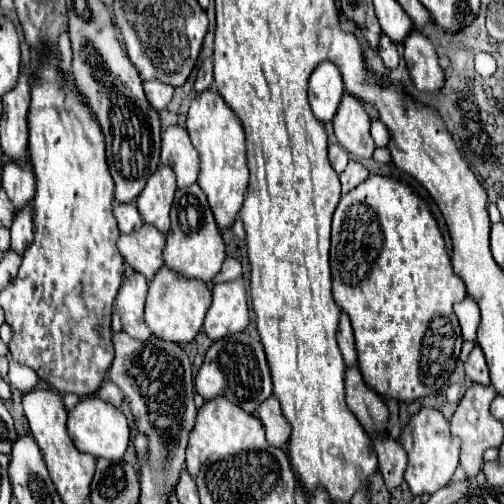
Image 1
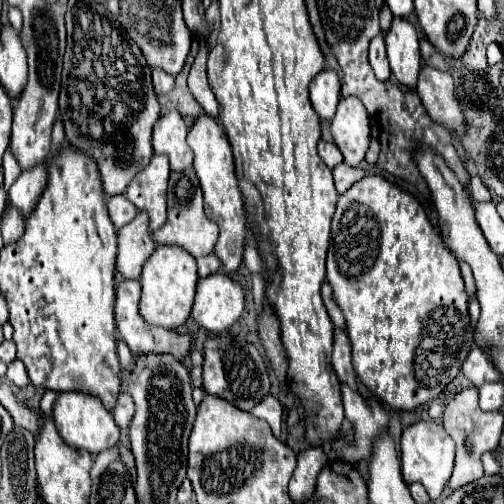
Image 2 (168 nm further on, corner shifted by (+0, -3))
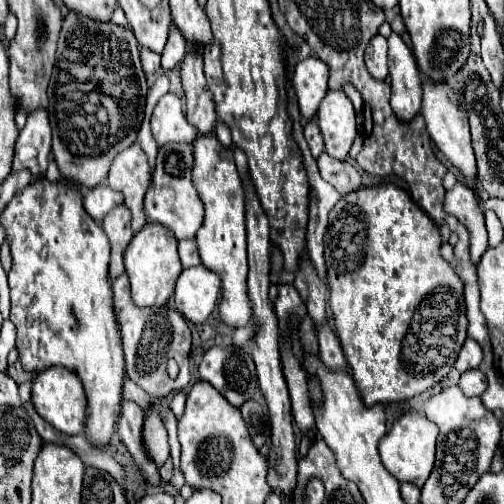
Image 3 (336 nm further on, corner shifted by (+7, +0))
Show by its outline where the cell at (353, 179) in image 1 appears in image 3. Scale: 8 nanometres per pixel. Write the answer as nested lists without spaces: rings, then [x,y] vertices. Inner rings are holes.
[[[321,153],[317,163],[321,177],[329,181],[341,195],[347,195],[353,189],[361,187],[361,173],[349,161],[337,161],[327,153]]]

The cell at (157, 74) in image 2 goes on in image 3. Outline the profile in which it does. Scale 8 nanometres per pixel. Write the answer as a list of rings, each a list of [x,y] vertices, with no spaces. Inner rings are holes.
[[[141,47],[141,63],[147,75],[155,75],[161,71],[161,55],[153,51],[145,51],[145,47]]]

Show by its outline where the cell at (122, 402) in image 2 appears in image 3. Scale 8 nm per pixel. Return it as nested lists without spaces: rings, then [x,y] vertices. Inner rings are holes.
[[[121,401],[119,415],[117,415],[117,435],[133,455],[137,467],[141,473],[149,479],[149,483],[157,485],[161,483],[159,471],[153,469],[153,463],[147,459],[143,445],[141,445],[141,419],[143,419],[143,409],[135,401]]]

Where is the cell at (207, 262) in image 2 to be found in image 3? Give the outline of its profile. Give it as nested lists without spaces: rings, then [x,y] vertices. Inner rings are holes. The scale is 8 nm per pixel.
[[[179,241],[179,257],[181,257],[181,263],[183,263],[185,269],[201,263],[201,257],[199,257],[195,241]]]

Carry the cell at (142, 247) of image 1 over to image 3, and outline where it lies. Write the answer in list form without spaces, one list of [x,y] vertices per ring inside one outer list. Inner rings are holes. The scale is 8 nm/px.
[[[125,205],[115,207],[105,219],[103,229],[111,241],[111,261],[109,261],[109,277],[117,279],[121,273],[125,273],[123,267],[123,253],[133,239],[131,229],[131,211]]]

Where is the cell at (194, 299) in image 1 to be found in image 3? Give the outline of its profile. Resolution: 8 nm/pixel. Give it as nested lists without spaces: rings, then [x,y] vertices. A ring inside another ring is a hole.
[[[147,223],[125,251],[125,271],[131,281],[131,297],[137,307],[163,307],[173,297],[177,279],[183,271],[177,255],[177,239],[167,227]]]

